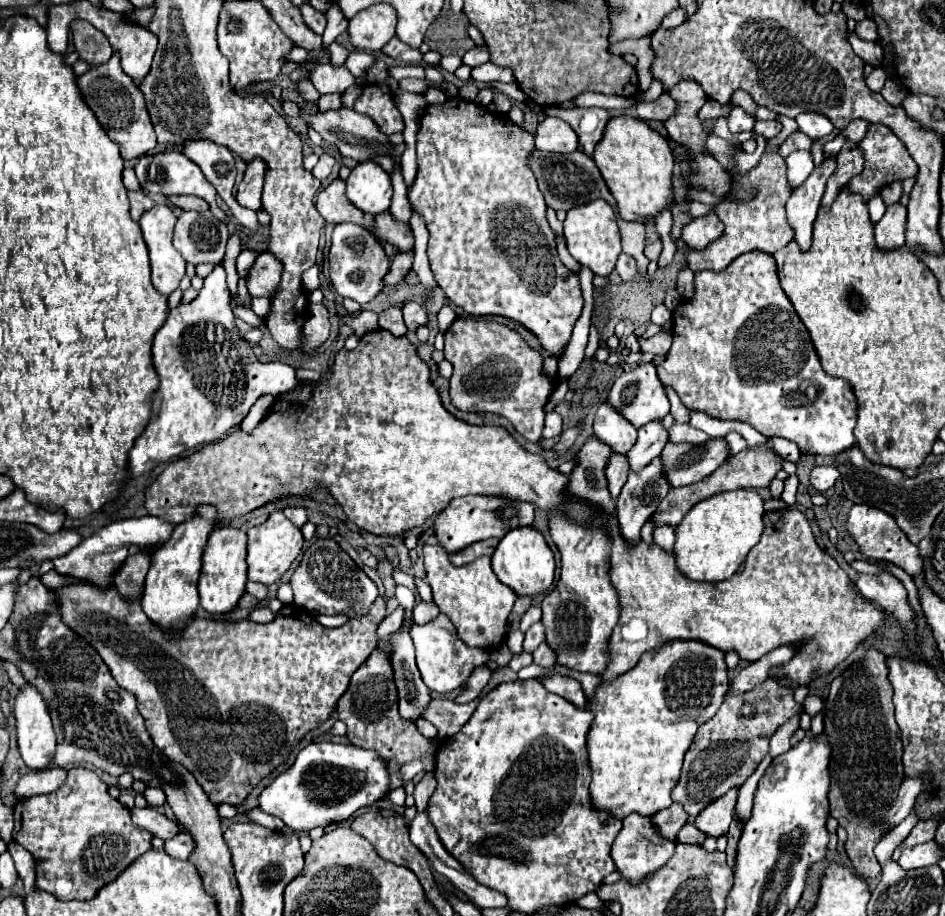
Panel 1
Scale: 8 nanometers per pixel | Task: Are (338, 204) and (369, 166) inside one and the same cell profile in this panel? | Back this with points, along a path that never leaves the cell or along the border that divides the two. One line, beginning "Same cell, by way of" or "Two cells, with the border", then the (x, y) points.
Two cells, with the border (346, 182), (346, 197), (348, 201), (360, 211), (375, 216)

